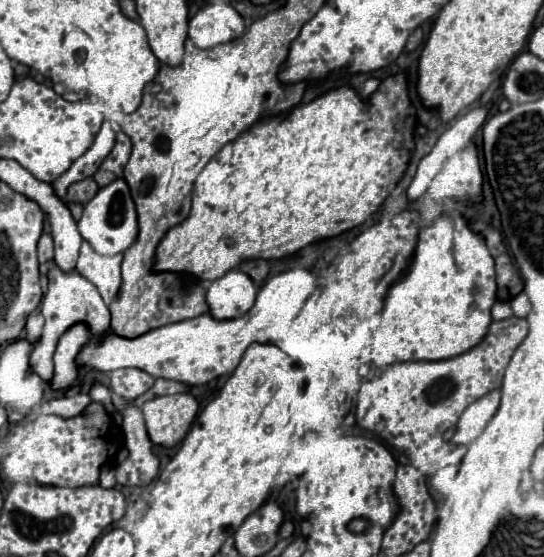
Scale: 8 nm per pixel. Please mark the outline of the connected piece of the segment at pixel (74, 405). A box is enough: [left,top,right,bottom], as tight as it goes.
[39,392,91,418]

